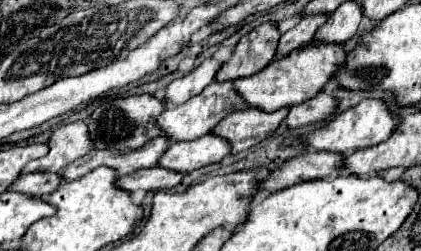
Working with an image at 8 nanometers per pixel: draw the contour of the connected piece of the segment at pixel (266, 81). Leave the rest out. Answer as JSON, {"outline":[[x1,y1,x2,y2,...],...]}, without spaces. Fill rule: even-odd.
{"outline":[[312,41,310,45,296,49,288,57,272,61,260,73,236,79,234,89,248,107,256,107,266,113,282,107,290,107,320,93,320,89,330,81,330,75,344,61,344,57,346,57,346,51,342,45,328,45,328,43,320,45]]}

